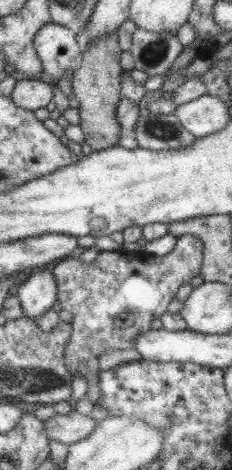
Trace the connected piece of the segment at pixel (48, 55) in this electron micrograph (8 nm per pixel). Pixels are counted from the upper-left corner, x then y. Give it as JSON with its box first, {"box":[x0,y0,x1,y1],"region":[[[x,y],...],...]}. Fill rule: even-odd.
{"box":[32,23,82,78],"region":[[[55,23],[44,24],[32,38],[32,45],[42,70],[58,78],[65,72],[77,70],[82,59],[82,46],[69,28]]]}

